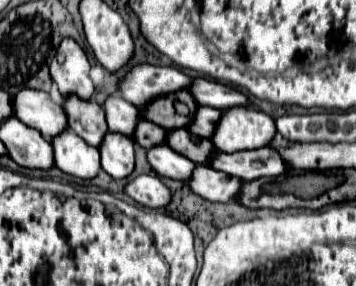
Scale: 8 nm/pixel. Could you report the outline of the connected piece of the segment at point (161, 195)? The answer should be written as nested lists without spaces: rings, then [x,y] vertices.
[[[137,175],[125,185],[123,191],[137,203],[153,209],[165,207],[171,201],[169,189],[159,181],[159,177],[151,177],[151,175]]]

